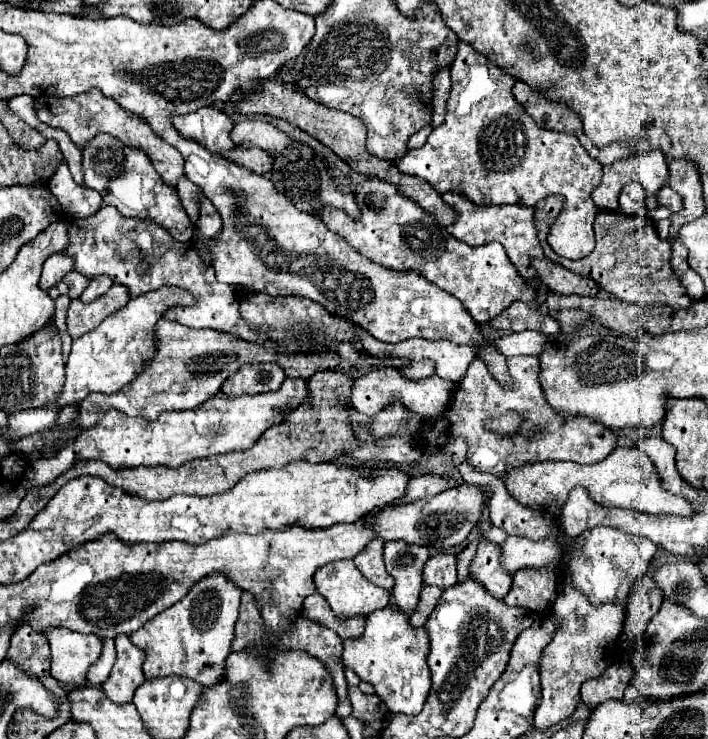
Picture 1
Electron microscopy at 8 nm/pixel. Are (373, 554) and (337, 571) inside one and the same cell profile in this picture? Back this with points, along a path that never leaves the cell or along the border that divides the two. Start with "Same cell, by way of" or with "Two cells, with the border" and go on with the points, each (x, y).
Two cells, with the border (354, 559), (355, 566), (357, 566), (367, 580), (385, 590), (392, 591)

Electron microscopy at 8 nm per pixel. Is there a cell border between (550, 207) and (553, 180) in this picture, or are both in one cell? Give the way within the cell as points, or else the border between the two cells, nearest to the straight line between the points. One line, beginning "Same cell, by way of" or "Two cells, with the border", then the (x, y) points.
Two cells, with the border (534, 207), (538, 204), (538, 201), (552, 195), (559, 195), (564, 198), (560, 217), (553, 222), (547, 236), (547, 242), (559, 256), (569, 259)

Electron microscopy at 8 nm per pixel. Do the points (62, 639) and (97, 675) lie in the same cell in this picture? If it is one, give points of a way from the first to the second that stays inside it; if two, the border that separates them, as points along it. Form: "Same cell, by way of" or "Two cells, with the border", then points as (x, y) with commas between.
Two cells, with the border (87, 682), (89, 668), (94, 663), (96, 663), (96, 661), (99, 659), (99, 656), (101, 656), (102, 654), (103, 639)

